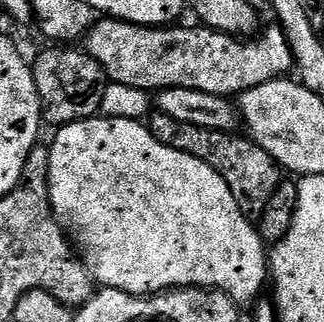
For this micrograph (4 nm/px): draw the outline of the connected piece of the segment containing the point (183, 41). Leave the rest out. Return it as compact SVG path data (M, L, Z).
M105 16L94 21L83 39L83 49L103 67L112 85L146 92L191 88L229 98L288 75L288 70L294 69L293 53L280 25L272 24L256 36L246 38L224 34L204 24L181 25L136 26Z

